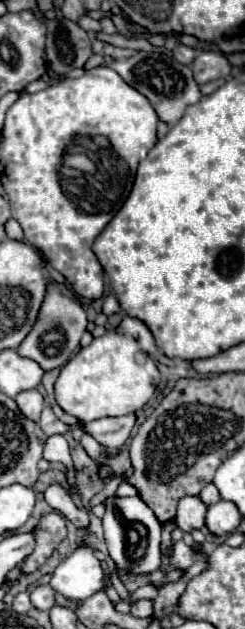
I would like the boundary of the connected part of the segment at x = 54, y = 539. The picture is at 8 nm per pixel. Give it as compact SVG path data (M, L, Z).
M47 514L41 518L39 526L35 528L35 542L37 548L31 556L25 558L21 566L21 574L33 574L37 572L51 556L53 550L59 548L61 540L67 536L67 526L65 518L59 514Z

